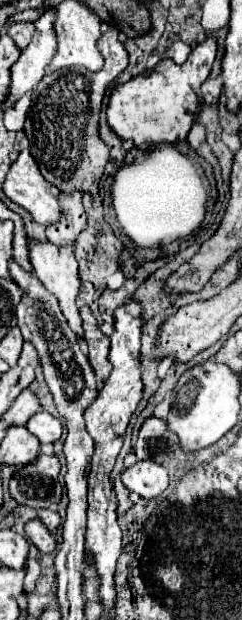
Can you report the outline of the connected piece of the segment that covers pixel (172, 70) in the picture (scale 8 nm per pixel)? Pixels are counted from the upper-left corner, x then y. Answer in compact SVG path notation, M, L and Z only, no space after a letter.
M213 36L197 44L182 65L173 60L161 60L153 70L143 70L125 84L111 90L107 106L107 124L121 140L133 140L135 148L145 150L151 144L185 140L201 106L201 85L210 75L217 55Z

